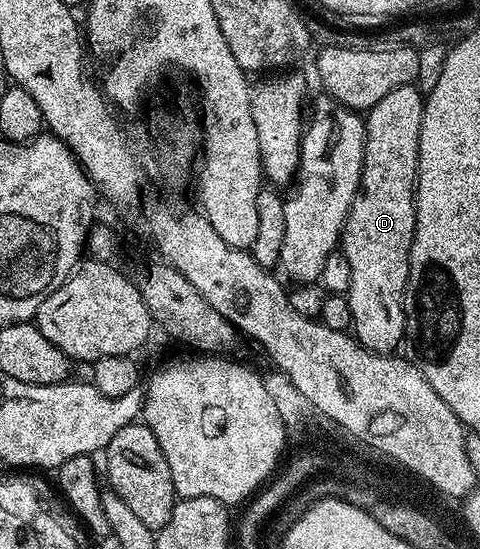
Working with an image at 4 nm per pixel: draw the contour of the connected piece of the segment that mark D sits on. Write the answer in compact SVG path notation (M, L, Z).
M415 84L403 85L386 99L378 99L364 117L364 166L360 190L348 212L339 248L350 259L350 287L346 294L352 312L352 329L360 344L372 353L395 354L406 337L404 292L408 286L408 260L416 230L416 168L422 131L425 94Z

